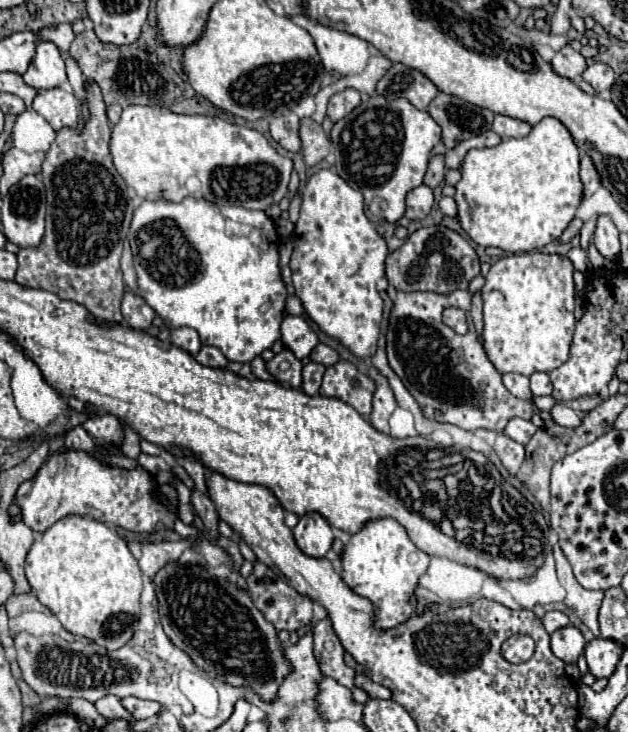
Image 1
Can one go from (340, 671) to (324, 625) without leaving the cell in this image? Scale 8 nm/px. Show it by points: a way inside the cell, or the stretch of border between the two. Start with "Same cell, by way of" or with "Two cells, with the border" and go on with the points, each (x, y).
Same cell, by way of (337, 649)

